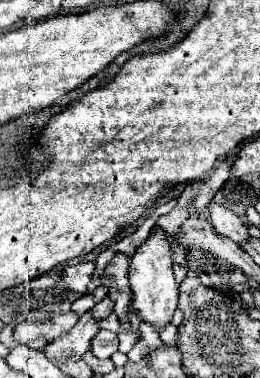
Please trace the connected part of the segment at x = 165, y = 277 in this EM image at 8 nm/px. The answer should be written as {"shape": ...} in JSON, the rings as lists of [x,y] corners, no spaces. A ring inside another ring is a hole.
{"shape":[[[163,230],[153,232],[131,256],[129,260],[129,282],[131,282],[131,292],[133,292],[133,300],[131,300],[131,310],[137,312],[141,322],[147,322],[153,326],[155,332],[163,330],[171,318],[173,312],[177,308],[177,282],[173,278],[173,260],[171,260],[171,252],[169,252],[169,242],[165,240]]]}

